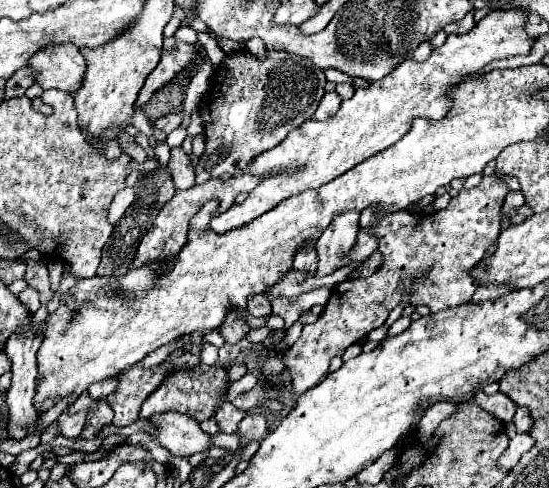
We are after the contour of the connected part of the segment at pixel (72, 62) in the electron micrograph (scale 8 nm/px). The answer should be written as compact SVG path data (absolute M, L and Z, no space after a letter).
M73 45L43 47L29 59L29 67L37 71L35 83L43 89L75 91L85 73L85 59Z

